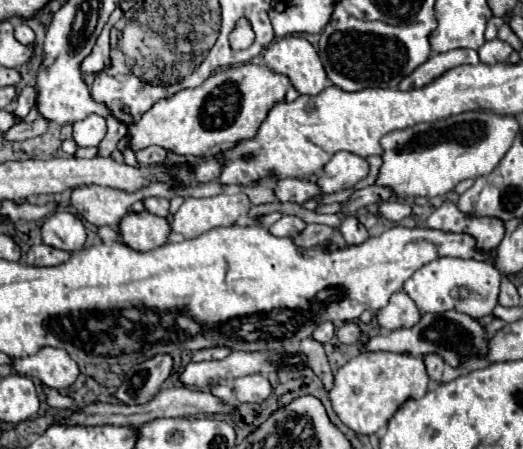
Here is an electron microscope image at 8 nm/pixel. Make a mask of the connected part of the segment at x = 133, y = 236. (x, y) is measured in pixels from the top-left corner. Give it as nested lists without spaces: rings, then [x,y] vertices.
[[[148,210],[140,214],[130,212],[120,222],[118,230],[120,230],[122,242],[140,252],[162,246],[164,242],[168,242],[168,234],[172,232],[170,222],[166,218],[154,216]]]

